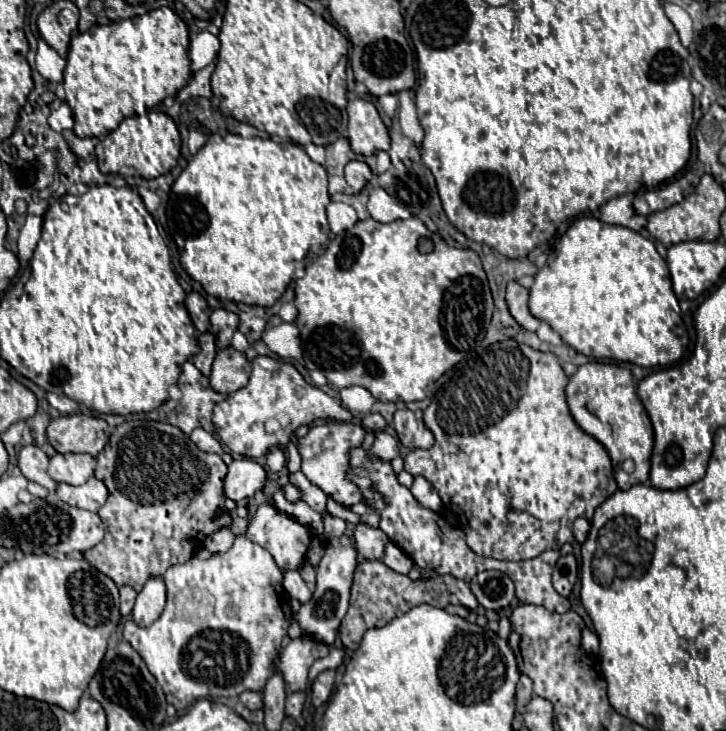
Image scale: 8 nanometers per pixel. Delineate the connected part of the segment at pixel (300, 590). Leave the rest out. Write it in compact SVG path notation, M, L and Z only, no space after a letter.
M290 570L290 572L284 574L284 588L286 588L290 598L300 600L302 604L310 602L310 598L312 598L312 592L308 590L306 582L302 580L302 576L296 570Z

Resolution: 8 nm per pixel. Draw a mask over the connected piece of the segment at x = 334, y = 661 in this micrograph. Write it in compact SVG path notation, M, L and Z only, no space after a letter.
M332 647L329 654L319 660L316 660L311 666L308 673L308 681L311 685L318 674L327 669L335 669L344 661L344 651L342 648Z

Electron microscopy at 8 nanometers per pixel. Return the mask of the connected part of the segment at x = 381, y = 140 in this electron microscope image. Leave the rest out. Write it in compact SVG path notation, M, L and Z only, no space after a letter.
M360 98L348 102L348 136L350 136L352 150L356 154L370 156L379 150L390 150L390 134L388 134L388 128L384 126L376 106L372 102L366 102Z

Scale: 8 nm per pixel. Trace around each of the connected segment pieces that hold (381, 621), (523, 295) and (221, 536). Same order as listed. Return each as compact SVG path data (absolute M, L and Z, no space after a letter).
M364 560L358 564L354 572L354 584L352 584L352 596L350 596L350 608L342 620L340 626L340 638L346 650L356 650L362 642L362 636L370 628L382 628L394 618L406 614L410 608L430 604L436 608L446 608L450 604L462 604L470 610L478 608L478 602L474 594L470 592L470 586L464 580L456 580L450 575L439 576L438 580L410 580L408 576L396 574L384 562L380 560Z
M508 282L506 288L506 302L510 306L510 314L516 318L516 322L530 332L536 332L536 328L540 326L540 320L536 316L532 316L532 312L528 310L528 288L524 288L522 284Z
M224 528L224 530L218 530L216 534L208 536L208 542L204 542L204 544L206 544L206 550L210 550L214 554L216 552L228 552L234 544L234 538L236 536L228 528Z

